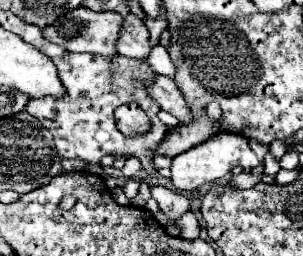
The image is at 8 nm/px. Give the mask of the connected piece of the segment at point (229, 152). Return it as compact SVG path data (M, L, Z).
M220 134L220 136L212 136L212 140L206 140L200 148L190 148L188 152L172 158L172 184L178 190L196 190L202 184L220 180L224 176L230 174L230 170L234 166L242 166L244 170L252 172L258 166L258 158L252 152L248 140L244 140L242 136L236 134Z

